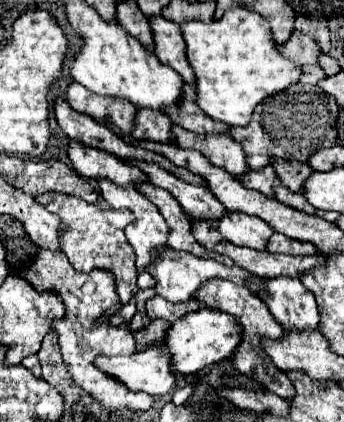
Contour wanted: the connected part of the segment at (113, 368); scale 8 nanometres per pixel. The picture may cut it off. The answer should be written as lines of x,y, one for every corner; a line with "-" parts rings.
148,346
130,356
96,356
94,366
122,382
128,390
146,392
150,396
168,394
176,384
168,350
162,346

